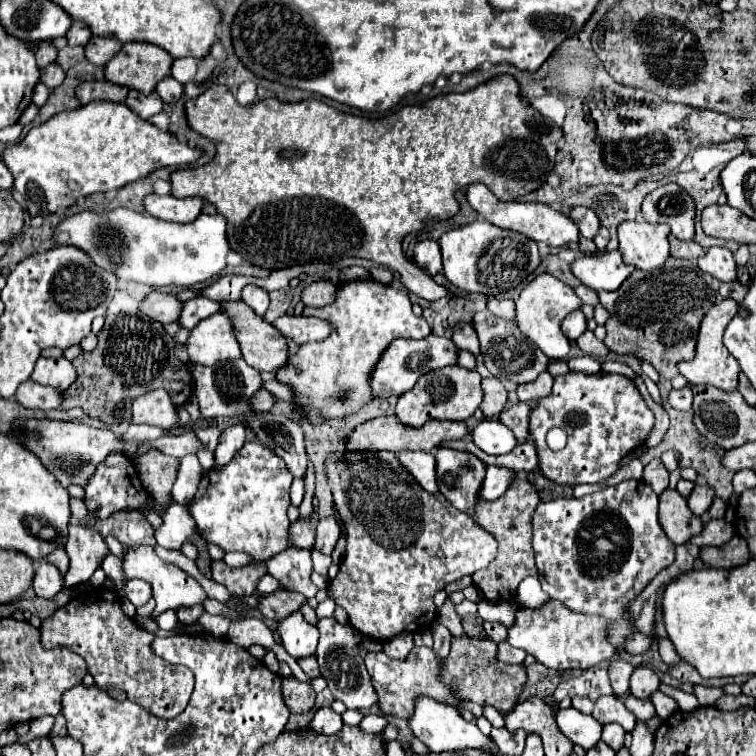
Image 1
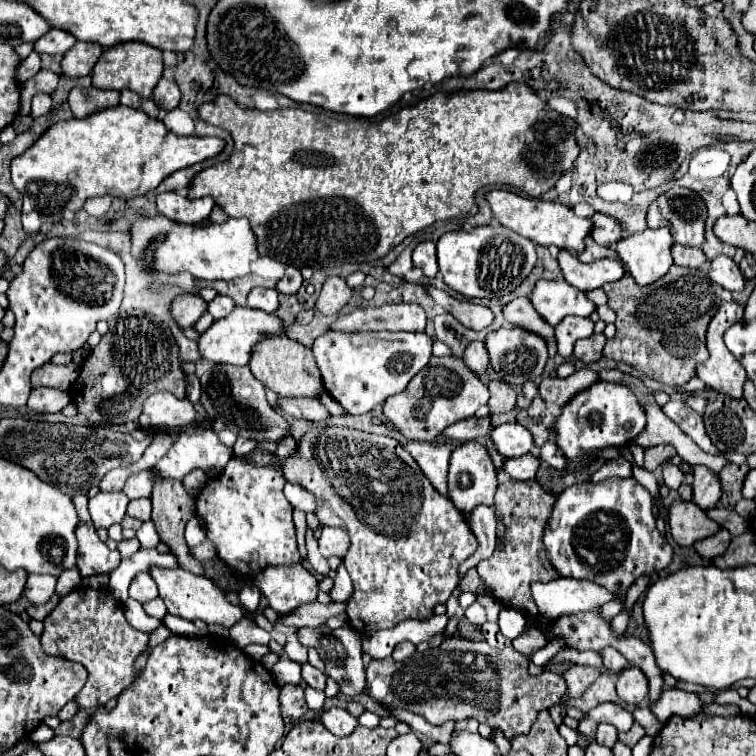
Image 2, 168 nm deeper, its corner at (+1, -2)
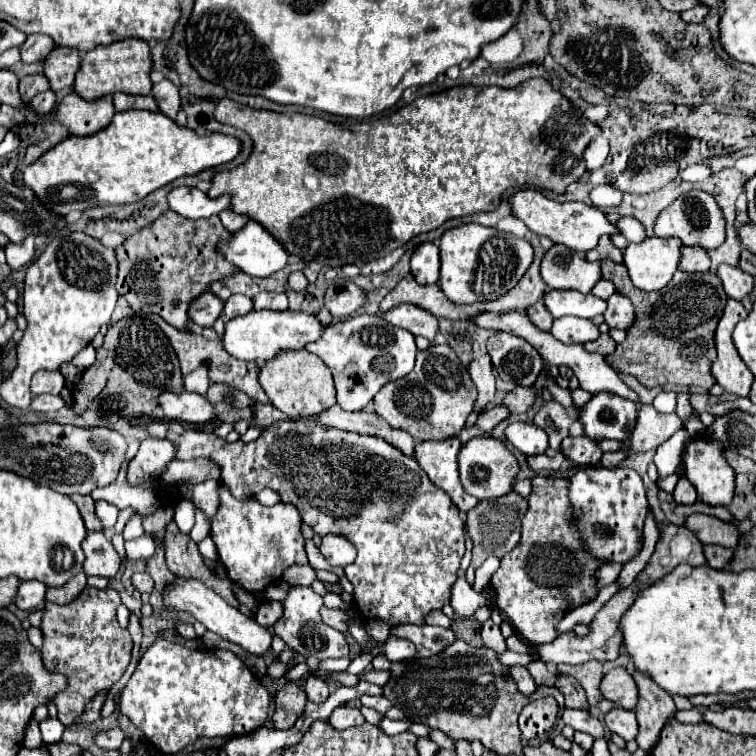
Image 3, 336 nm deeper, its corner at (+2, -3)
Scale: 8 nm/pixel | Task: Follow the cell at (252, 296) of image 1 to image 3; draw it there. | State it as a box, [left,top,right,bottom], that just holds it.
[253,292,287,310]

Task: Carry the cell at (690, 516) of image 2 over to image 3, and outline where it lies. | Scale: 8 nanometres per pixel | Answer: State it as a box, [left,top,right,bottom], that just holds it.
[685,514,739,548]

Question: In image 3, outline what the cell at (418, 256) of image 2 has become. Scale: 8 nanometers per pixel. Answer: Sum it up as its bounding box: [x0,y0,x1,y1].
[411,242,439,284]

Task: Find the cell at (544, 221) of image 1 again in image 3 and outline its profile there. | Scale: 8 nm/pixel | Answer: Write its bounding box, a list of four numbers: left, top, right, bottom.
[511,190,619,252]

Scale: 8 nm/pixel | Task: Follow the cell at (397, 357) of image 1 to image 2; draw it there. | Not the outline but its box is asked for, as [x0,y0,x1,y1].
[312,333,434,415]

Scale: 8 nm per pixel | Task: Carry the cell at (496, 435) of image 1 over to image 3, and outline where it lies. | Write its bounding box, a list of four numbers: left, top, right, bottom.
[505,422,549,456]

